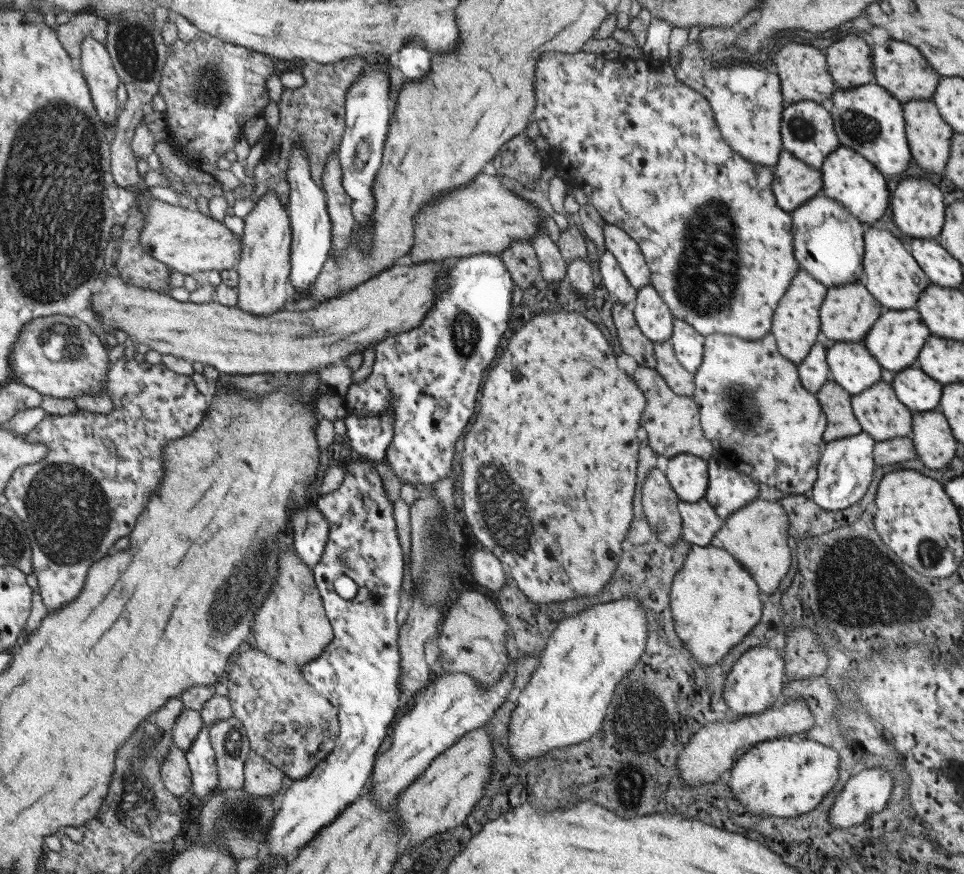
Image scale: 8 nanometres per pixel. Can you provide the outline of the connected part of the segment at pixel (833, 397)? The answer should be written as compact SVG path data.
M830 379L815 394L827 417L824 442L835 441L861 433L861 425L851 407L851 394Z

